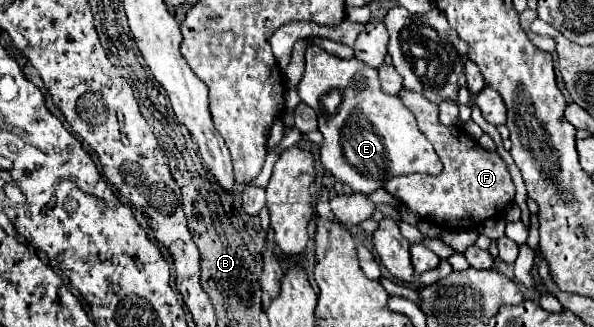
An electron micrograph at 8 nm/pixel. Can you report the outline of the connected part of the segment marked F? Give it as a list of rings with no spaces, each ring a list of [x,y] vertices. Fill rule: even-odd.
[[[402,90],[398,96],[410,108],[410,112],[414,112],[420,132],[432,142],[436,154],[444,164],[444,170],[438,176],[428,174],[396,176],[388,180],[384,190],[396,196],[410,210],[418,212],[424,220],[442,228],[450,226],[478,228],[484,220],[500,216],[508,208],[508,204],[512,204],[516,190],[508,166],[498,156],[498,152],[484,150],[458,126],[450,128],[442,126],[438,120],[438,106],[428,102],[424,96],[408,90]]]

